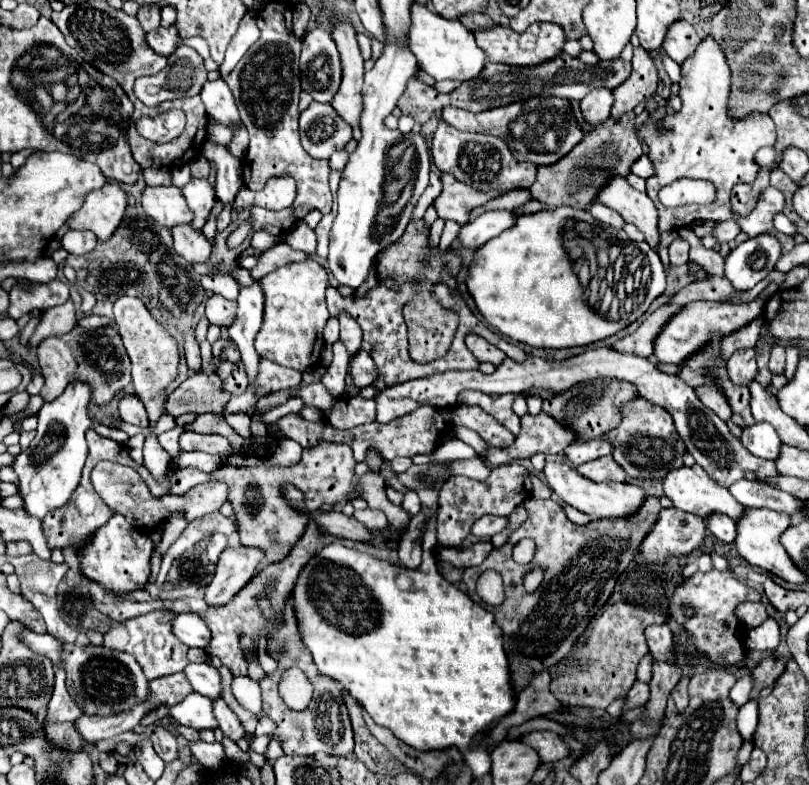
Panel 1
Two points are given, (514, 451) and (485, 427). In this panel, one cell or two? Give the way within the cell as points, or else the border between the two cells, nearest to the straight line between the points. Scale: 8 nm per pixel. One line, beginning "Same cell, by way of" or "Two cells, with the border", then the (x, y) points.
Two cells, with the border (454, 427), (465, 426), (470, 428), (476, 431), (489, 445), (499, 449), (513, 445), (515, 437)

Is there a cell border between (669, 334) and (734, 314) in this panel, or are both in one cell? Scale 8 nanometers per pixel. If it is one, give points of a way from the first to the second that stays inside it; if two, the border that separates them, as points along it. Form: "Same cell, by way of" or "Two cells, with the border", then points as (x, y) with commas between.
Same cell, by way of (700, 317)

